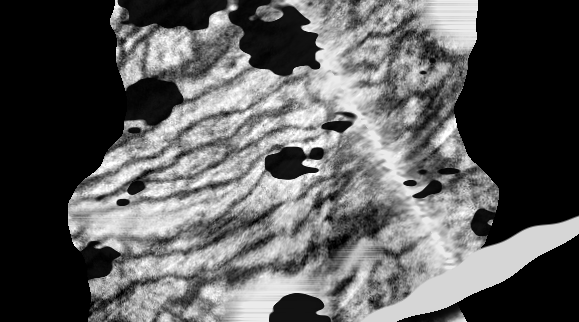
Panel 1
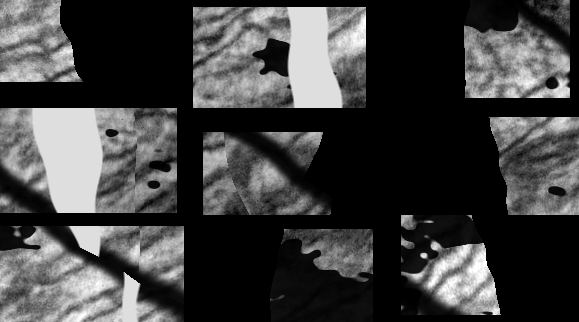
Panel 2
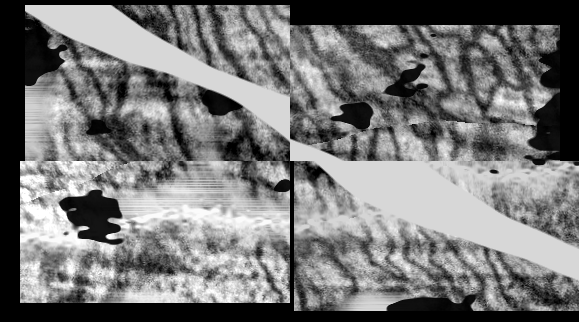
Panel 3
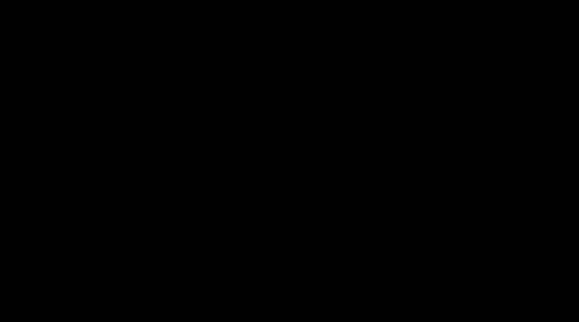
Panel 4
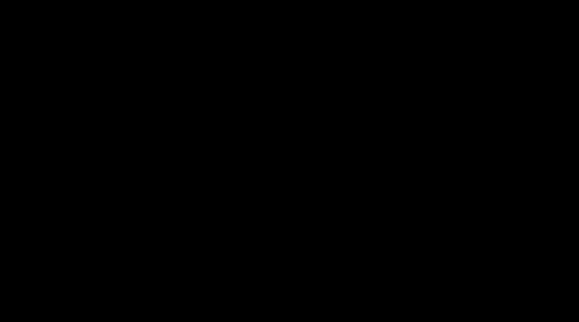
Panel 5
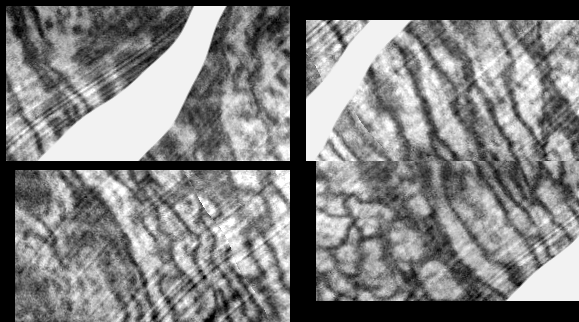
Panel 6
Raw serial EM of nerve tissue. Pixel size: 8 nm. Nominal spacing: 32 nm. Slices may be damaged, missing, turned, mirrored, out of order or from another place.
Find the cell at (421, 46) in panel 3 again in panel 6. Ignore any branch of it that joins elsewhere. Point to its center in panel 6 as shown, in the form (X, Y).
(402, 244)

